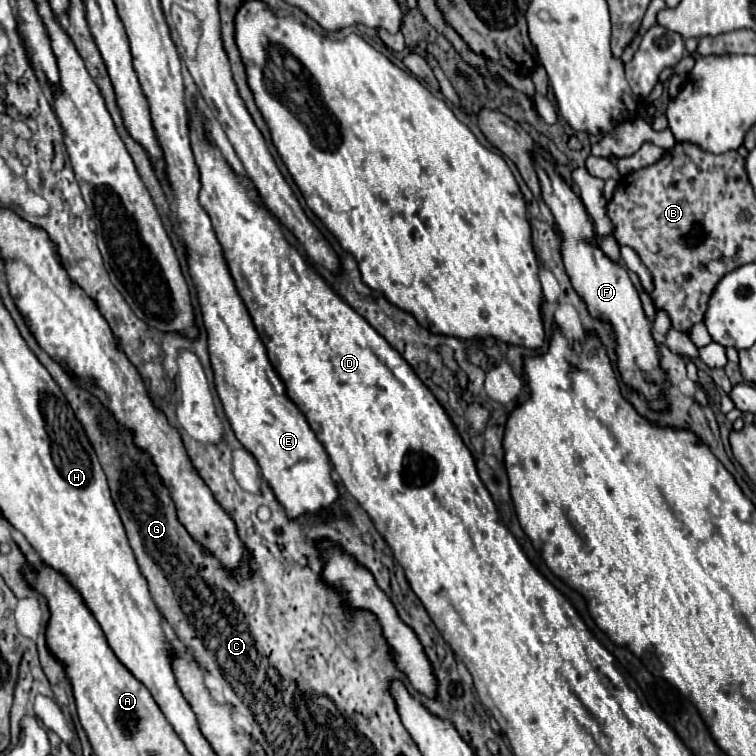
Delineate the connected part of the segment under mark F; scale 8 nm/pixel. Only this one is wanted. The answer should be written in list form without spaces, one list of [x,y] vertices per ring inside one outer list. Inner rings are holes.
[[[535,156],[535,170],[539,174],[543,200],[551,208],[551,212],[557,220],[557,230],[563,236],[561,254],[563,254],[565,270],[573,282],[573,288],[583,296],[583,300],[593,316],[605,318],[613,324],[615,334],[617,334],[617,356],[619,356],[619,370],[621,370],[623,380],[627,384],[639,388],[651,400],[653,408],[657,408],[657,410],[663,408],[663,400],[659,396],[659,386],[663,384],[665,376],[659,368],[659,354],[655,348],[655,340],[651,336],[649,320],[643,314],[641,300],[639,300],[635,286],[631,284],[623,266],[611,262],[601,252],[601,248],[591,246],[589,240],[593,236],[593,224],[589,222],[587,210],[585,210],[581,198],[553,170],[553,164],[549,164],[541,156]]]

